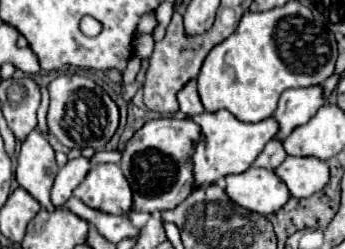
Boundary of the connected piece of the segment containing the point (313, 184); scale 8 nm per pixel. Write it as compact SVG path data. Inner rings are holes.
M287 156L275 174L287 184L291 198L309 198L329 182L329 166L317 158Z

